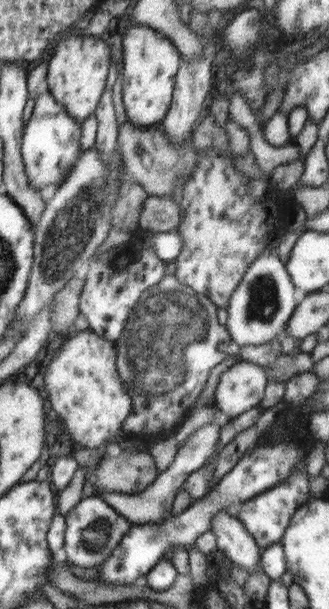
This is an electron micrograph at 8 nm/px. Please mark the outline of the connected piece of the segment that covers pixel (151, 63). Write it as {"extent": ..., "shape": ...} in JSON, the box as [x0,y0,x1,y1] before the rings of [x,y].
{"extent":[121,24,180,127],"shape":[[[144,24],[125,27],[122,33],[122,84],[121,99],[127,121],[141,127],[146,123],[158,123],[165,118],[169,109],[170,93],[176,87],[174,75],[177,75],[180,57],[176,46],[170,39]]]}

